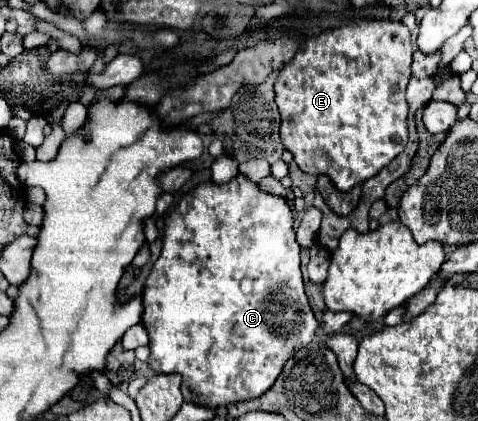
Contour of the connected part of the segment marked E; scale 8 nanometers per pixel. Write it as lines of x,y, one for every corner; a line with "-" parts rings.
365,20
309,38
295,58
285,64
275,82
275,102
281,114
281,142
293,154
297,166
307,174
325,174
337,190
347,192
353,186
373,178
407,144
405,88
411,78
413,40
401,22

